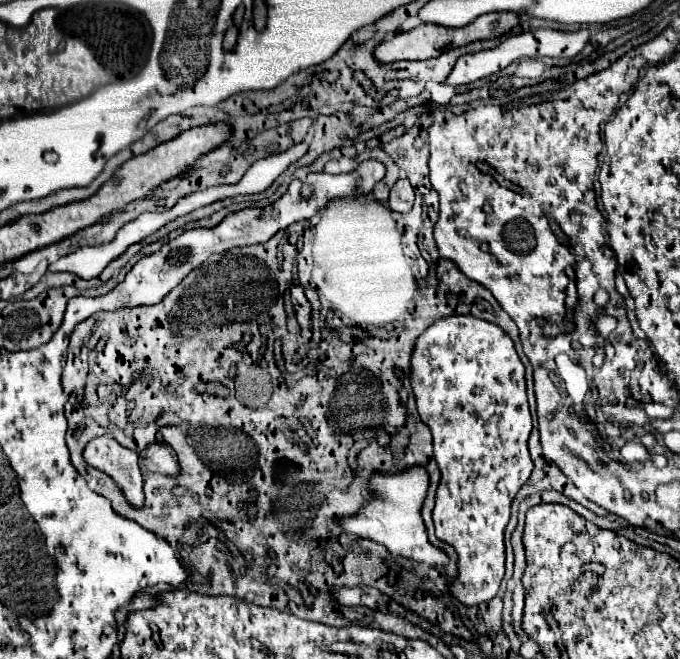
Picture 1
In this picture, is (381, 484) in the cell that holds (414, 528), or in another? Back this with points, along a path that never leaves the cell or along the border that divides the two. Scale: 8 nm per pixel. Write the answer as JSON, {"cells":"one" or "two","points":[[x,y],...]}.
{"cells":"one","points":[[397,506]]}

